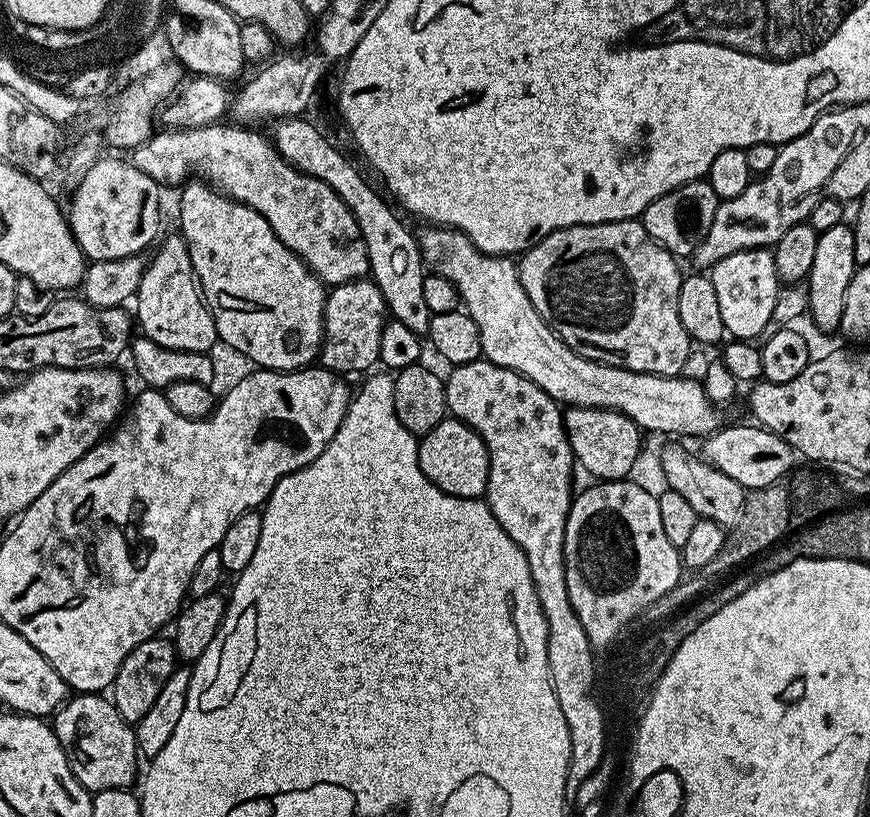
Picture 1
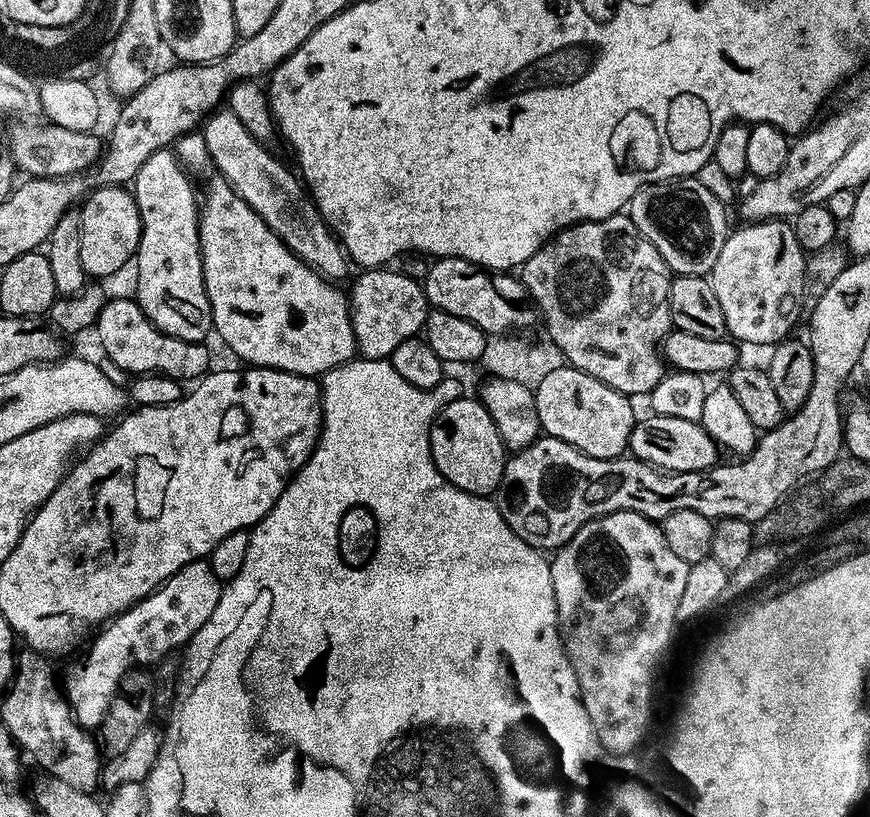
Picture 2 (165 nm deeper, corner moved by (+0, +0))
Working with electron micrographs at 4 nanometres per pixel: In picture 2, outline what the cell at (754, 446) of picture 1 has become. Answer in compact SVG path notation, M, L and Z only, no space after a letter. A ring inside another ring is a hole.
M648 414L648 417L637 419L634 430L630 434L628 443L631 455L644 464L670 472L707 472L709 468L716 467L722 456L720 445L706 434L706 430L699 423L687 421L686 418L666 417L655 414Z

